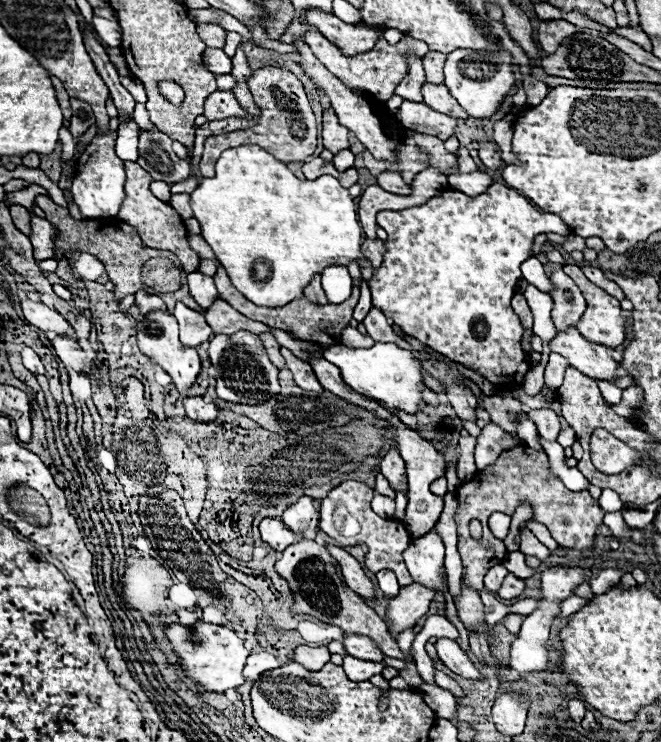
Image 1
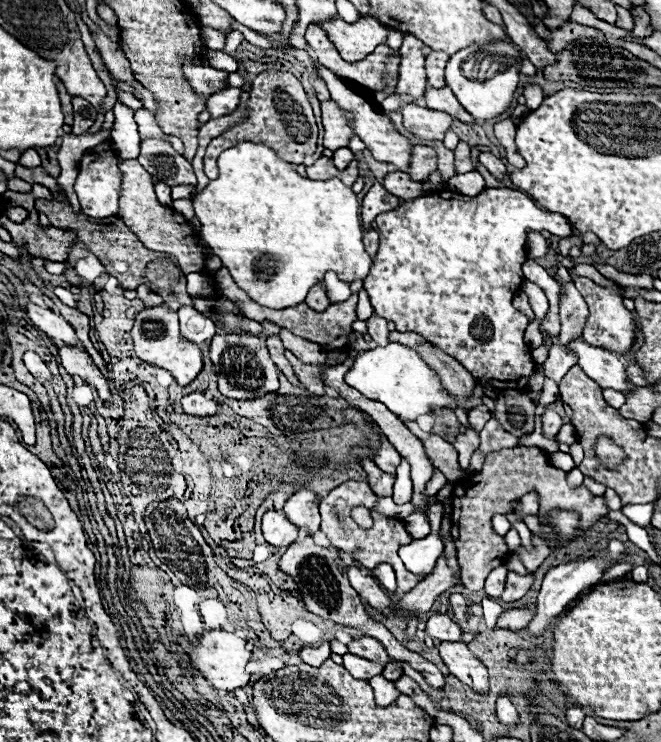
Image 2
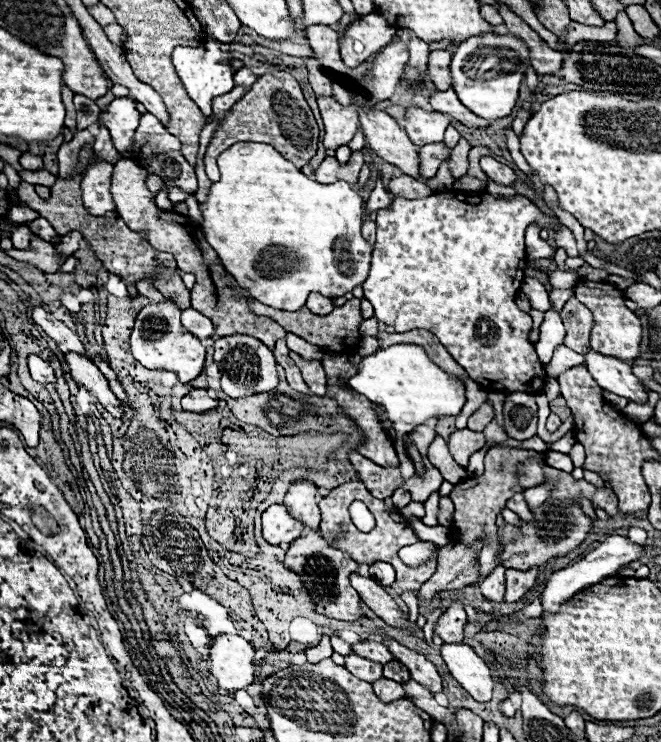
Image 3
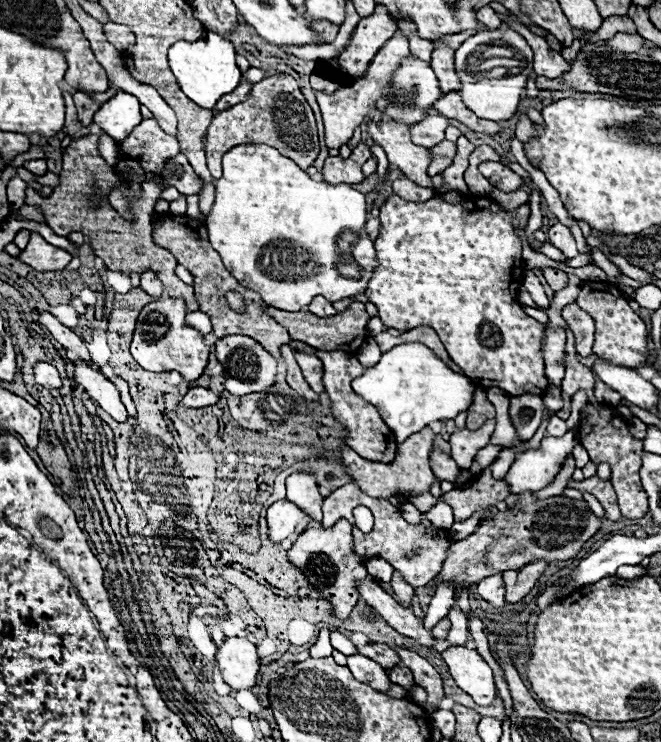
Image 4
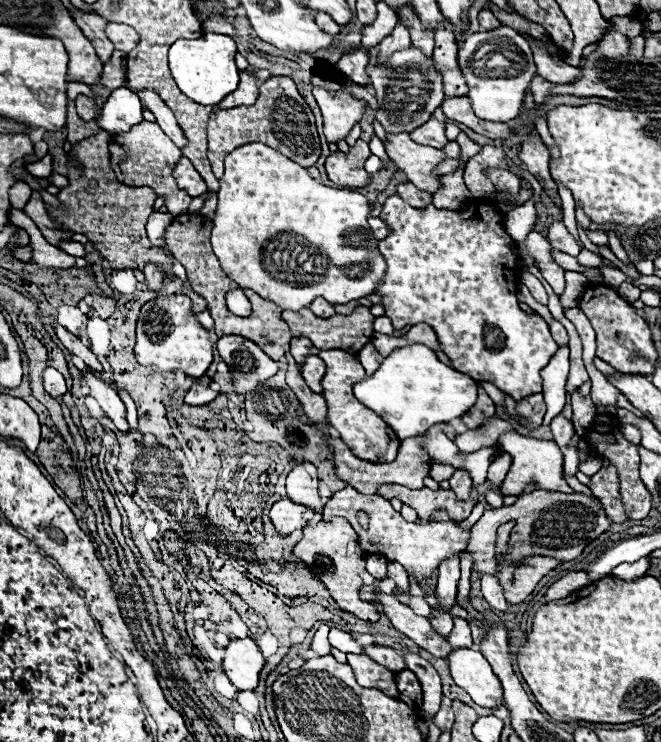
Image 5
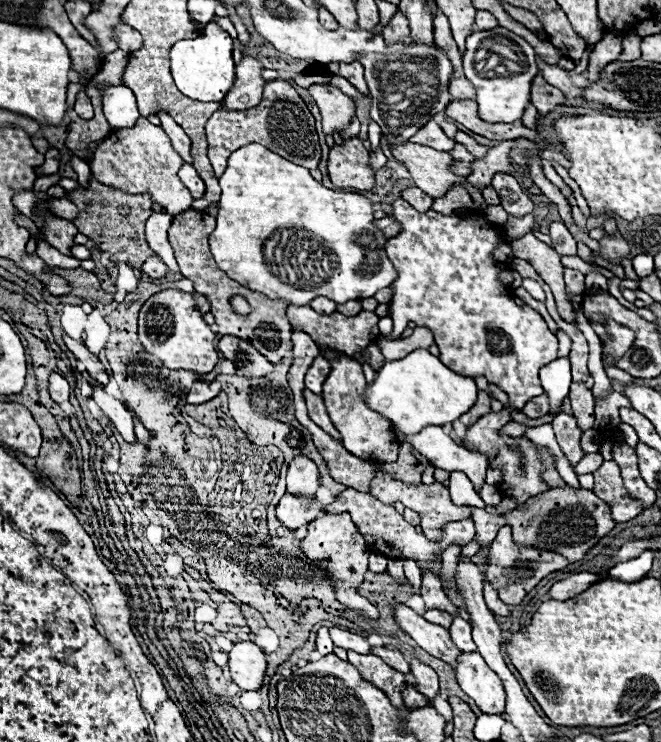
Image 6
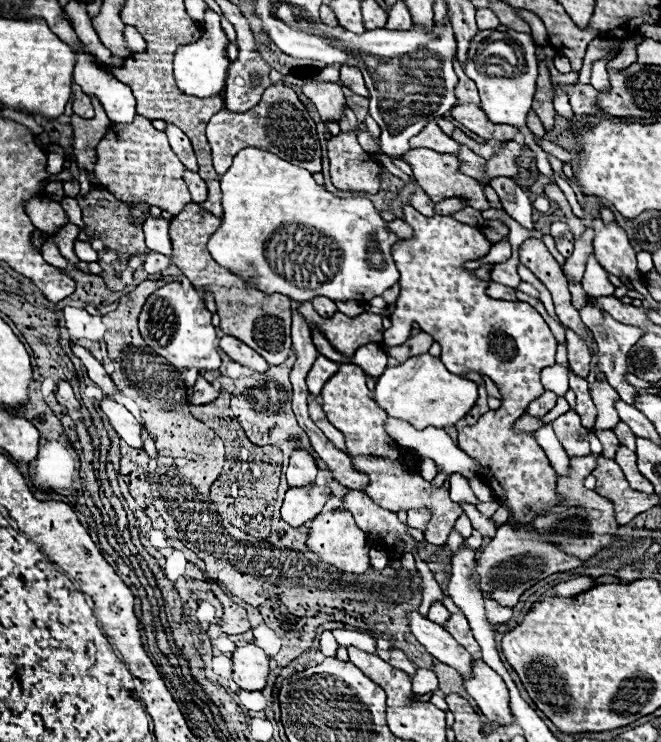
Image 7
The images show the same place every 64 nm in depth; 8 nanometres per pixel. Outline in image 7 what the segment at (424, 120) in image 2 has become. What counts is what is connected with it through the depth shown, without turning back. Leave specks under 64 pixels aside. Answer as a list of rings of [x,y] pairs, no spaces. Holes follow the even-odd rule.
[[[428,122],[420,134],[412,136],[410,146],[416,146],[416,148],[432,148],[436,152],[448,152],[448,154],[458,154],[458,150],[460,150],[460,144],[454,142],[450,136],[446,136],[438,128],[436,122]]]

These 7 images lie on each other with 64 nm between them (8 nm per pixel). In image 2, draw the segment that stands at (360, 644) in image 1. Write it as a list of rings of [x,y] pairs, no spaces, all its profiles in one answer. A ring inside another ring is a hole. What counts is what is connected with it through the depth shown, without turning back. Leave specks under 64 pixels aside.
[[[370,636],[354,638],[348,644],[348,652],[356,654],[356,656],[364,656],[366,660],[376,660],[378,664],[388,664],[388,660],[390,660],[390,656],[384,652],[384,646]]]

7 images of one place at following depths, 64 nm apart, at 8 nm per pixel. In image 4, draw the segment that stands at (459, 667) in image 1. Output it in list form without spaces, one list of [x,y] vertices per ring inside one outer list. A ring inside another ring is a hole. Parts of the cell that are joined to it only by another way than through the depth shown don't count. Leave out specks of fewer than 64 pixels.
[[[450,646],[442,652],[442,658],[450,666],[450,674],[456,684],[474,698],[480,706],[490,706],[496,696],[492,668],[484,658],[466,646]]]

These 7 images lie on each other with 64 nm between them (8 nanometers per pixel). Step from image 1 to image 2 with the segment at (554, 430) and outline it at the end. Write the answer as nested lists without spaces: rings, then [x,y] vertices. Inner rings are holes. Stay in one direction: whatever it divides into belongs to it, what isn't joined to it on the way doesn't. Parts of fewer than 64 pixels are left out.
[[[544,410],[544,414],[540,418],[542,418],[542,432],[544,432],[544,436],[546,438],[556,436],[560,426],[562,426],[562,418],[554,410]]]

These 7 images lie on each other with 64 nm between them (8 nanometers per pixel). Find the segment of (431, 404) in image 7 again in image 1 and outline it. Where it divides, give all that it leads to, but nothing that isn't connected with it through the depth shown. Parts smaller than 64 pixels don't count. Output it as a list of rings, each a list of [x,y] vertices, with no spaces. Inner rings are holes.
[[[376,342],[370,348],[348,348],[344,344],[336,344],[324,350],[324,358],[340,368],[342,380],[356,392],[384,400],[390,408],[402,408],[410,414],[420,410],[422,402],[422,374],[420,362],[412,356],[412,352],[400,348],[394,342]]]

